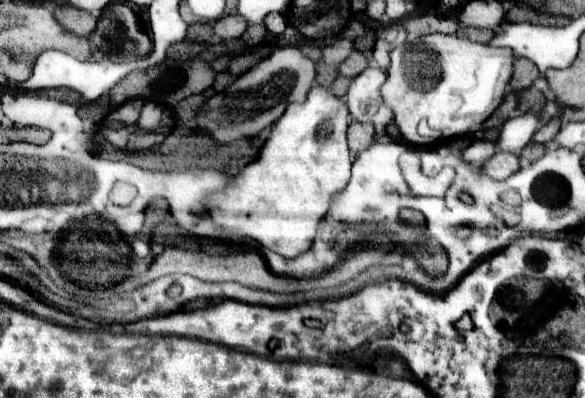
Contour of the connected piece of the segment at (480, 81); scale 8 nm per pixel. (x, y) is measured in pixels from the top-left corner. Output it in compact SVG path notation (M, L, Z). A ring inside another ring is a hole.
M430 34L394 48L390 54L390 60L392 62L388 68L388 78L380 88L382 100L394 112L394 122L400 134L410 144L426 146L440 138L452 138L452 136L480 130L482 122L500 106L508 90L510 64L514 62L514 54L508 48L494 48L490 44L478 44L458 36Z

